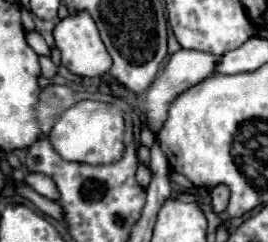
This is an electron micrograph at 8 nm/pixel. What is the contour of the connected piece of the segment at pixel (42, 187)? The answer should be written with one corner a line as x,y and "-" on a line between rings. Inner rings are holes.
25,174
25,184
29,184
35,192
39,192
41,196
49,198
49,200
57,200
57,188
53,186
51,178
45,178
43,174

